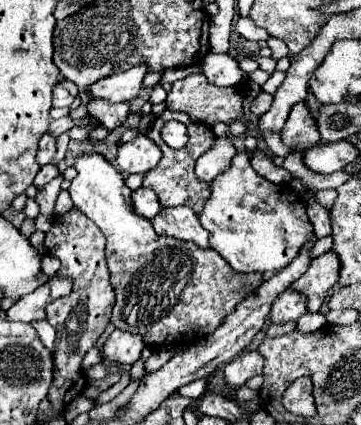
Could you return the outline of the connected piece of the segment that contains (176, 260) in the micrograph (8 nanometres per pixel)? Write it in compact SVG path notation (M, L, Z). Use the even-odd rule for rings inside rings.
M82 152L74 160L76 178L68 192L78 210L82 210L106 236L106 260L110 280L116 292L112 312L114 326L140 334L146 344L182 346L212 334L236 306L260 284L262 274L234 272L230 264L214 250L202 250L196 244L168 236L158 236L148 218L136 214L122 174L98 152Z

